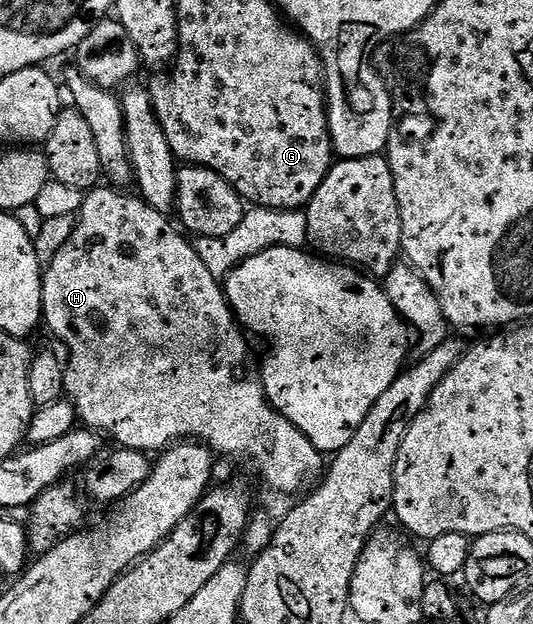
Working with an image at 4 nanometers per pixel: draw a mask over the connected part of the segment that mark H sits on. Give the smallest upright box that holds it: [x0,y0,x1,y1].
[43,186,324,493]

